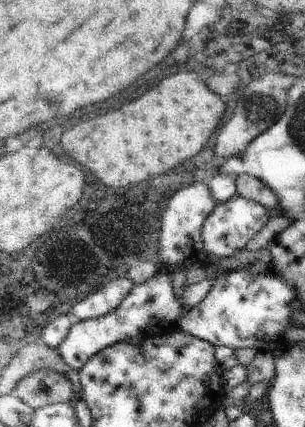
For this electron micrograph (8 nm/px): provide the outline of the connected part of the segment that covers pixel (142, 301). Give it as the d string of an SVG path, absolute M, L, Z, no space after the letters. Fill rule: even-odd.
M157 273L151 279L147 279L145 283L135 285L113 313L73 325L69 329L67 337L63 339L63 343L57 347L57 353L59 353L61 361L65 363L65 367L71 367L79 373L81 367L85 367L105 347L123 343L125 339L139 339L139 337L149 339L149 337L157 337L157 335L173 335L177 331L177 319L181 315L183 315L183 307L173 297L171 275Z

